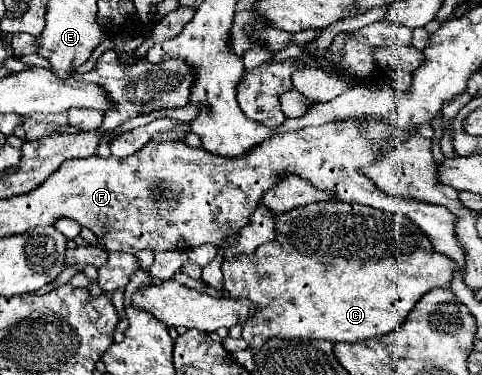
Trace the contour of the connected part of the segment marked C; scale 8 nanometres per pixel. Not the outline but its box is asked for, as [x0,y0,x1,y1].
[221,201,455,351]

